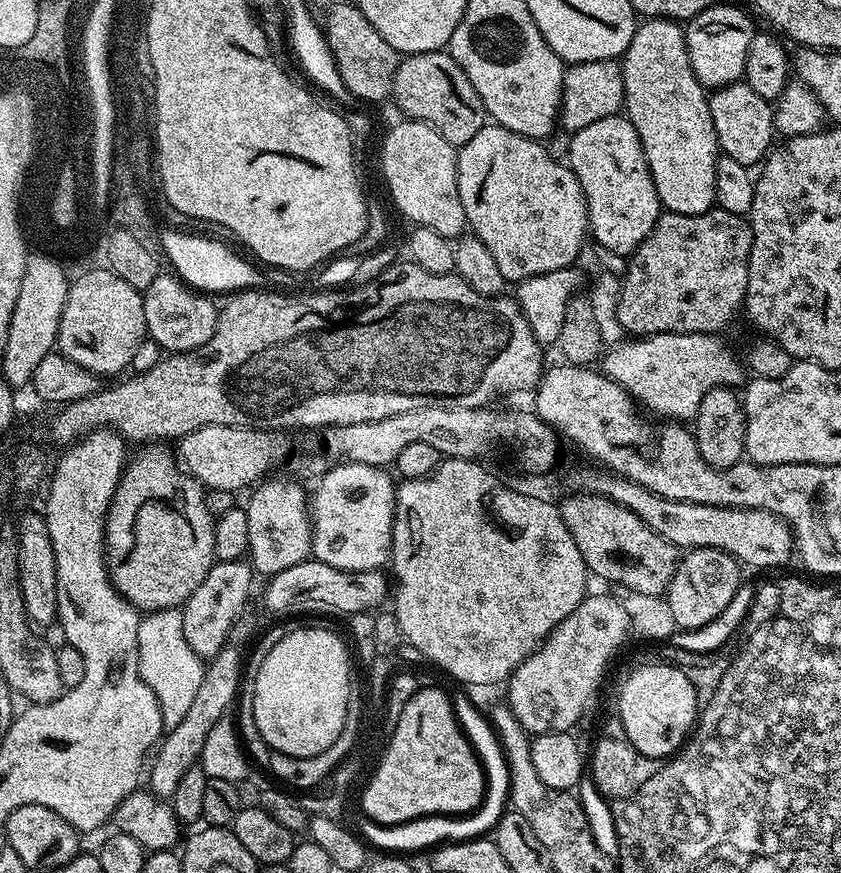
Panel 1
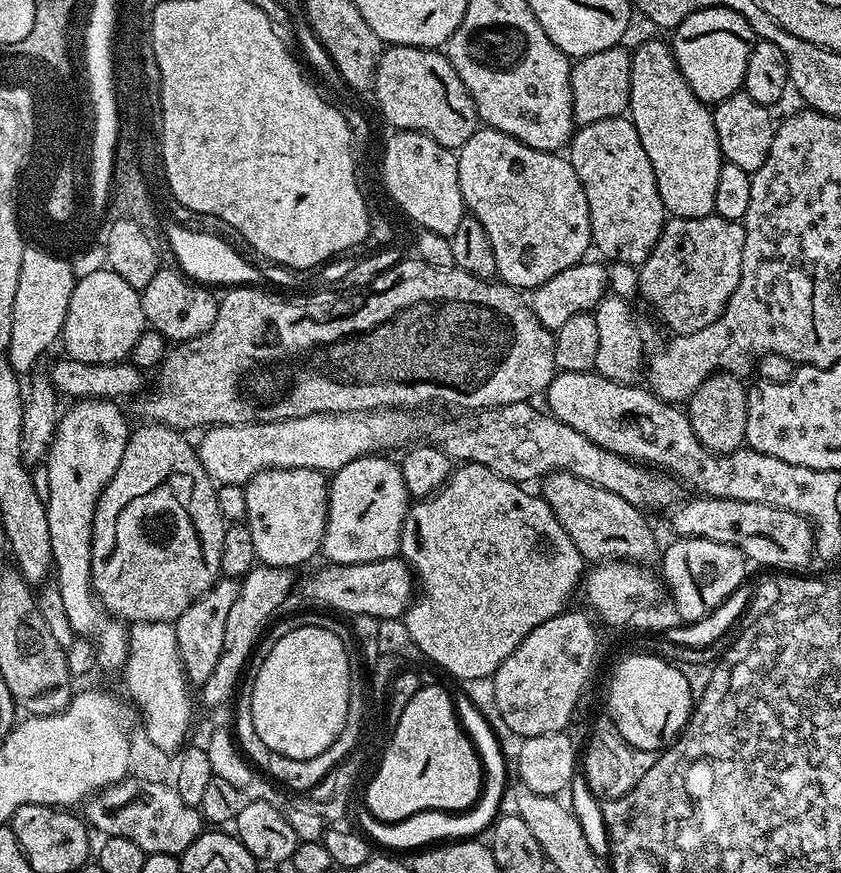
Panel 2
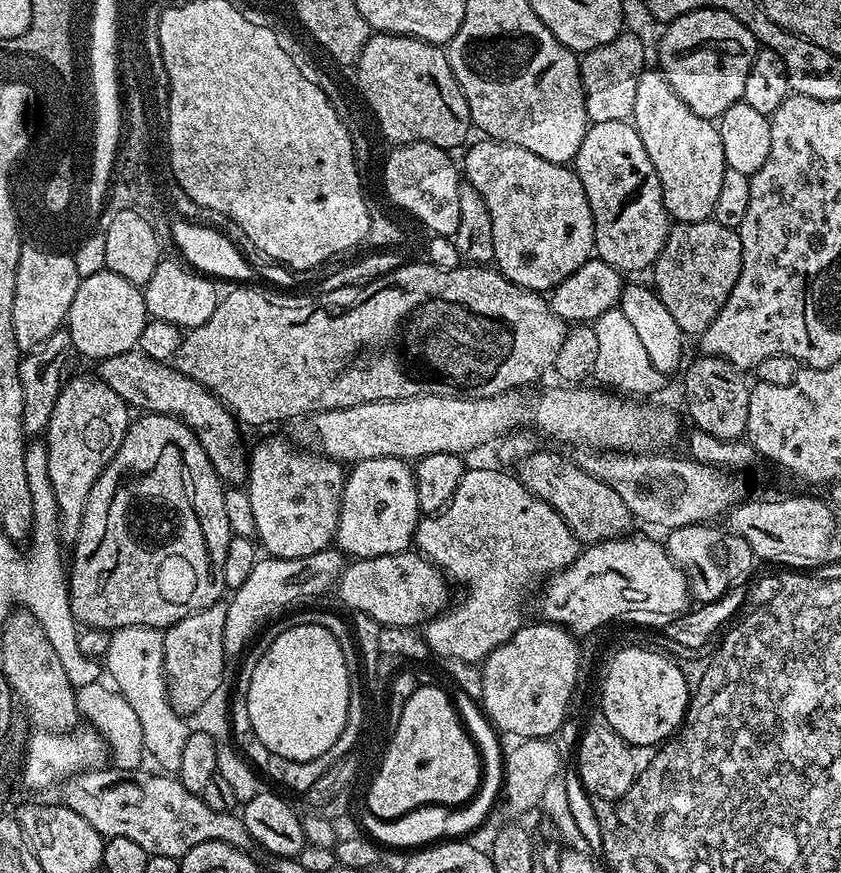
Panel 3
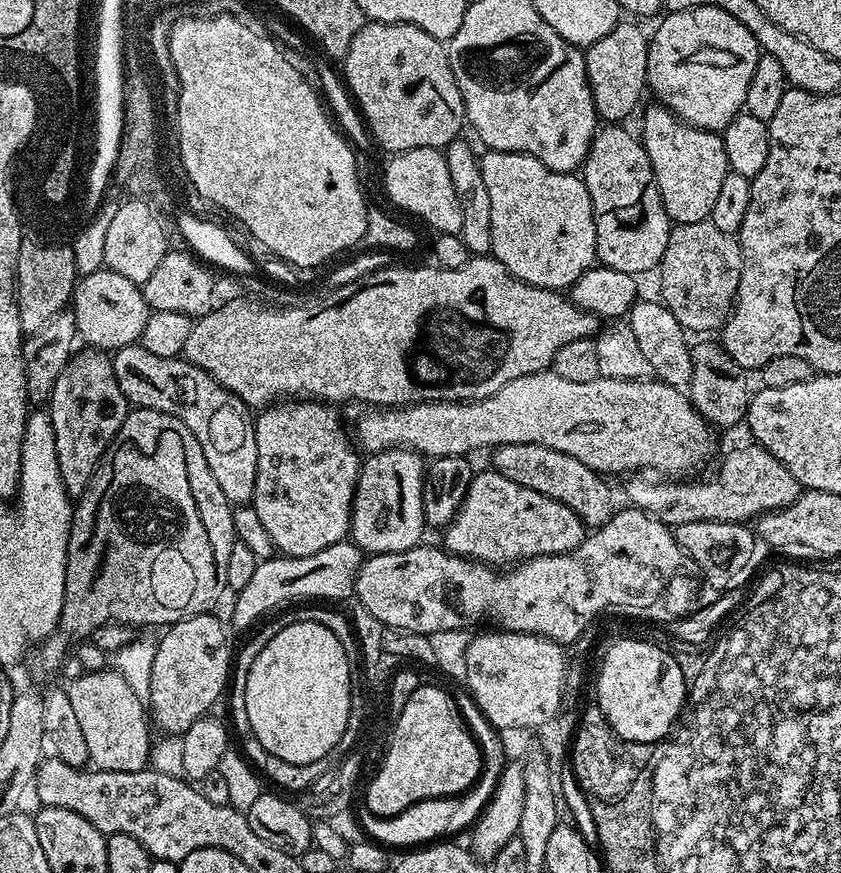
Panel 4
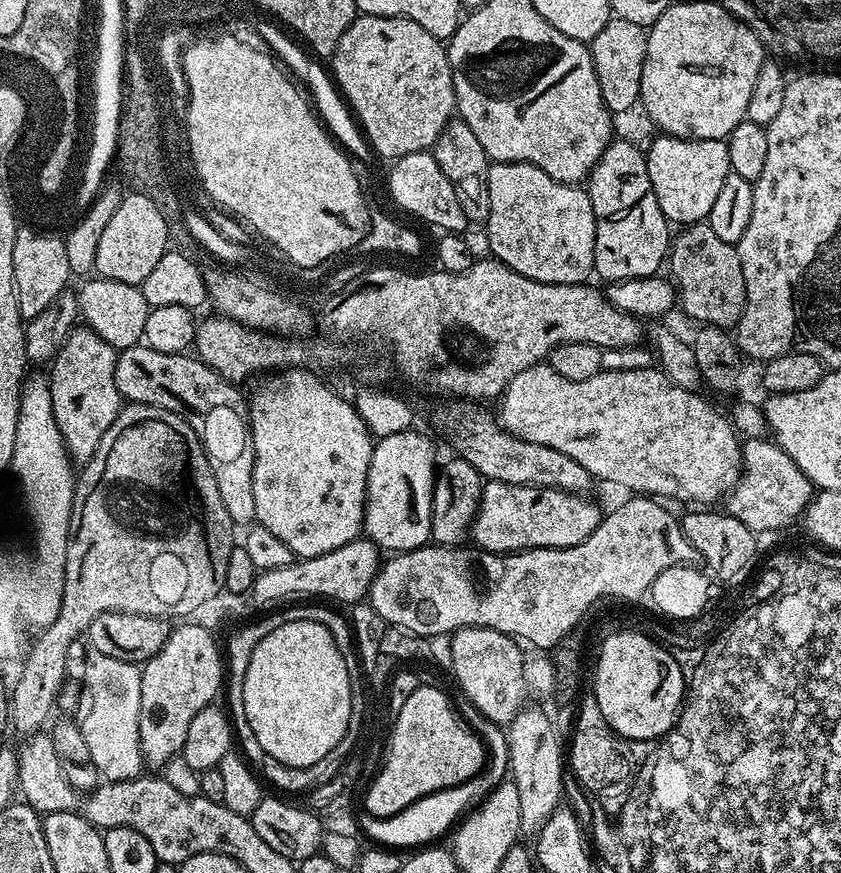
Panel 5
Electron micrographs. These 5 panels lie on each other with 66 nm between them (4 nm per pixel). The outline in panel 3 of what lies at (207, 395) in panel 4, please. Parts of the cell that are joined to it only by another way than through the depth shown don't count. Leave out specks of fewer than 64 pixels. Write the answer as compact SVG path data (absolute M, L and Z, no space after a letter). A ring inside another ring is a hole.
M139 350L114 354L110 358L99 361L98 368L100 368L98 379L106 386L110 386L110 390L114 390L114 394L118 394L118 398L122 398L133 409L140 408L136 410L143 410L148 414L175 416L186 427L191 428L199 438L202 450L206 450L214 470L220 475L225 485L240 486L247 481L250 456L246 450L244 453L244 440L240 437L241 425L234 413L208 388L203 388L197 380L179 372L171 363L150 358L145 352Z

